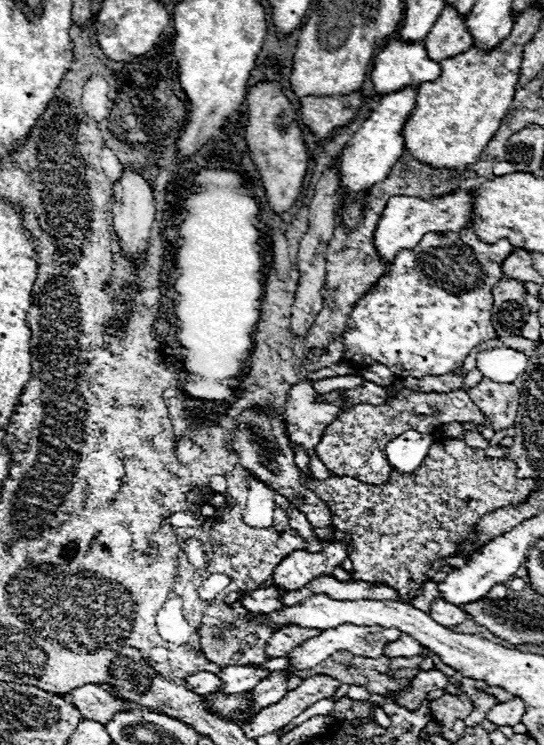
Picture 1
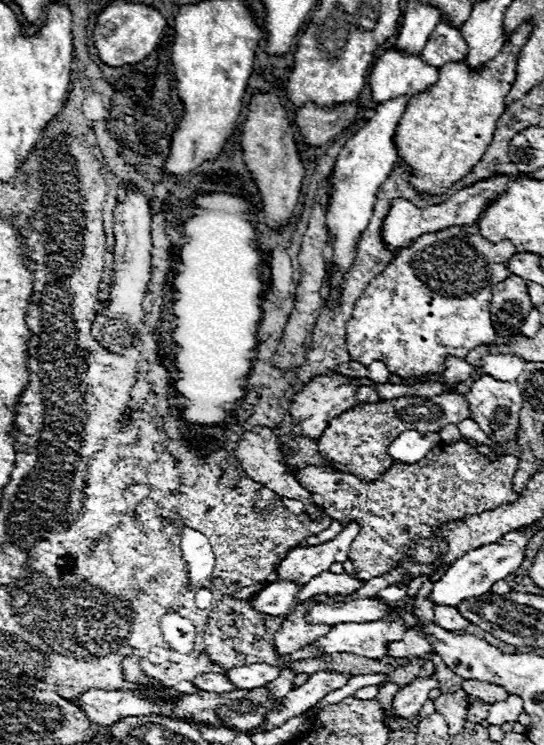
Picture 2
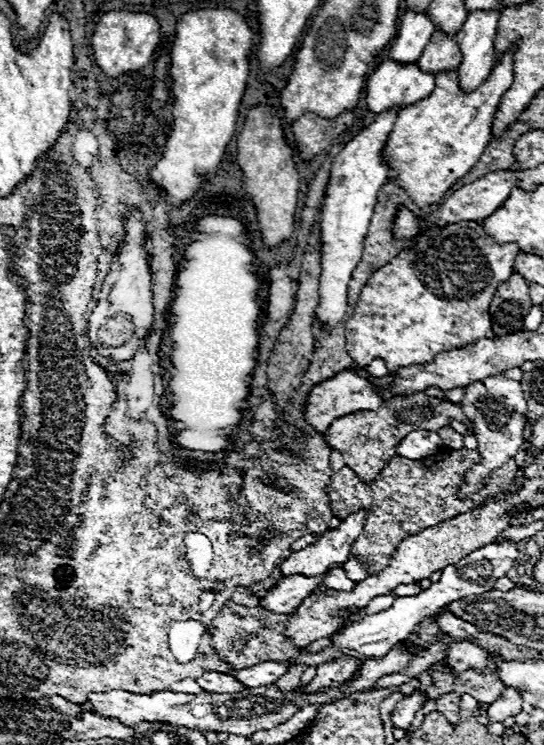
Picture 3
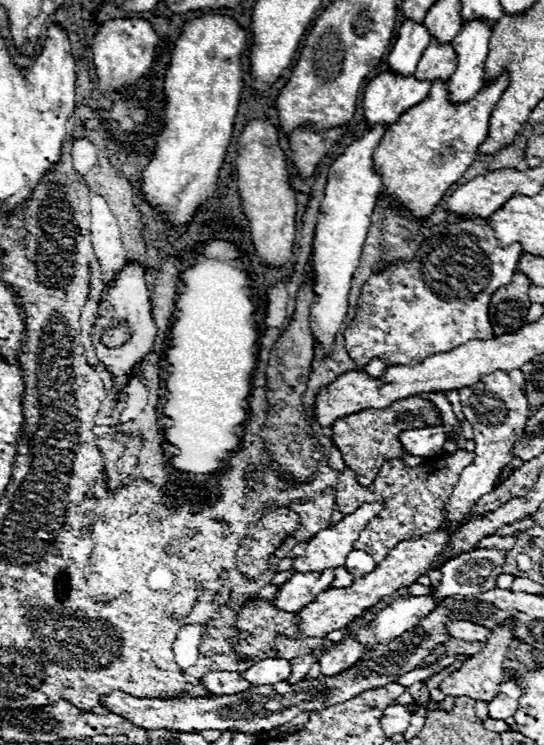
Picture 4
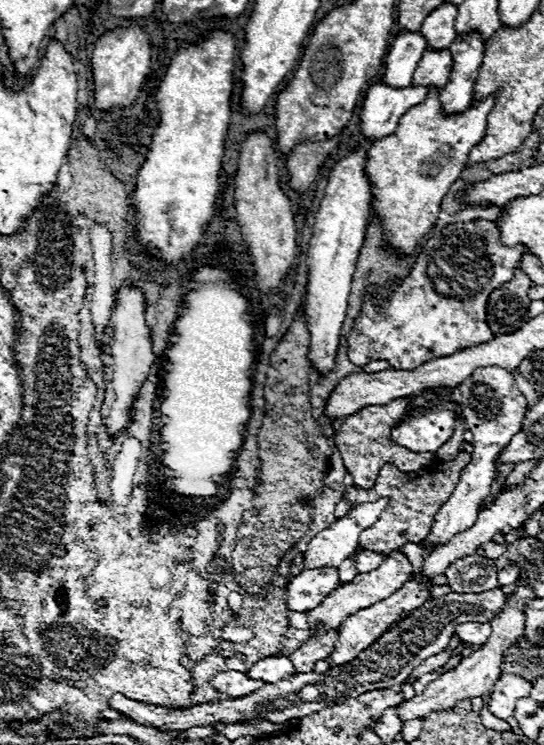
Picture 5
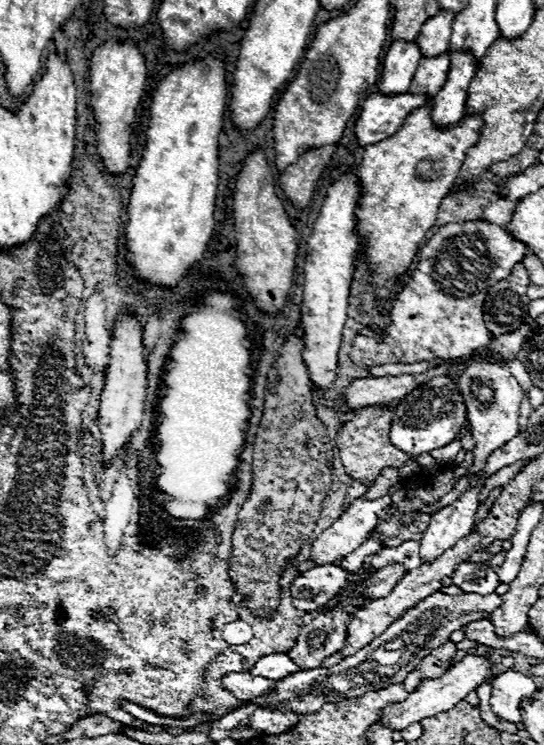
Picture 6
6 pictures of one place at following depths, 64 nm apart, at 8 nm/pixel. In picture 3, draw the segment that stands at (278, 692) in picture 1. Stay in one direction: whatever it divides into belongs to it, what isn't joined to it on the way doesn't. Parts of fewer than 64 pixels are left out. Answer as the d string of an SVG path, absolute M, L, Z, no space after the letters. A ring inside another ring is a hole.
M292 664L292 666L288 668L288 672L286 672L276 684L278 684L280 688L284 688L284 690L292 690L292 688L300 686L300 676L302 676L304 670L306 670L304 664Z

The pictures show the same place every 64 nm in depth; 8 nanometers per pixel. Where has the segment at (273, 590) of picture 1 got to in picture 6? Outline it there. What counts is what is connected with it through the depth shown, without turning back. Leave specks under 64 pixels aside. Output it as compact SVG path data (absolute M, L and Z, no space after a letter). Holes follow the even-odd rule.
M326 564L302 572L290 586L292 604L302 612L314 612L326 606L336 594L344 590L348 572L340 566Z

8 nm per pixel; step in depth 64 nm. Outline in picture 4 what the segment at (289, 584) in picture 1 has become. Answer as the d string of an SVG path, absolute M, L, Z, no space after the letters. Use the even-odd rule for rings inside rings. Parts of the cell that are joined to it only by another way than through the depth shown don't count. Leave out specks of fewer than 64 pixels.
M372 502L372 504L362 504L356 512L344 516L340 522L328 526L326 530L318 532L316 536L312 536L312 540L306 544L306 552L302 556L296 556L294 558L294 566L292 570L296 572L322 572L326 568L338 568L338 566L344 566L346 558L348 558L348 552L354 550L354 542L358 538L358 534L366 528L368 520L372 520L380 508L384 508L384 504L380 502Z

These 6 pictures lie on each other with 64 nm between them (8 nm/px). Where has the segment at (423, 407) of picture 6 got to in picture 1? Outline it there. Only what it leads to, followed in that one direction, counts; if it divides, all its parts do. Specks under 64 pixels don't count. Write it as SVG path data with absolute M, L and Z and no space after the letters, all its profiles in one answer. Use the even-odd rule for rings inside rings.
M408 430L406 434L400 434L386 446L386 456L392 468L400 472L414 472L422 464L428 448L434 442L436 442L434 434L418 434Z

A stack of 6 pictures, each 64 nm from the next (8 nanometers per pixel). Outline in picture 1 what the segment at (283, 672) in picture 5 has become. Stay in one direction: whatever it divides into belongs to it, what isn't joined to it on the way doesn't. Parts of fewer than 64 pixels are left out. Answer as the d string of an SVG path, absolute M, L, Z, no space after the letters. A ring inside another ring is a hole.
M226 666L218 676L224 682L220 692L224 694L240 694L252 690L260 680L268 678L272 672L260 666Z

